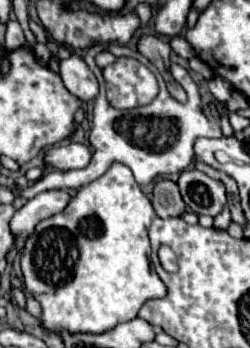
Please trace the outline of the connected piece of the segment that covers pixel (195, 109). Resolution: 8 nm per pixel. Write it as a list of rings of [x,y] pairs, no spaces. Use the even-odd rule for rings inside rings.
[[[94,45],[92,49],[82,53],[82,59],[86,61],[86,65],[92,69],[92,73],[100,81],[100,95],[94,101],[94,113],[92,113],[90,143],[92,143],[94,153],[92,153],[90,165],[84,167],[84,169],[65,172],[53,170],[46,173],[40,181],[36,181],[32,187],[26,187],[26,189],[16,185],[16,189],[18,189],[18,193],[22,197],[32,199],[36,193],[48,191],[48,189],[80,189],[80,187],[92,183],[94,179],[98,179],[100,175],[104,175],[110,169],[112,163],[122,163],[122,165],[130,167],[136,183],[138,185],[148,185],[148,183],[152,183],[158,177],[164,177],[164,175],[172,177],[172,175],[182,173],[184,169],[188,169],[190,161],[194,159],[194,141],[198,137],[222,137],[220,125],[208,121],[208,117],[202,111],[202,99],[200,99],[196,83],[192,81],[188,71],[182,69],[180,65],[178,65],[178,75],[184,75],[184,91],[188,93],[186,103],[176,101],[166,91],[166,85],[162,81],[160,71],[146,57],[142,57],[142,63],[156,75],[156,79],[160,83],[160,93],[154,97],[152,103],[136,107],[132,111],[114,109],[106,101],[106,93],[104,93],[104,85],[102,85],[102,73],[100,73],[98,65],[94,63],[94,55],[98,55],[104,49],[108,49],[116,57],[142,57],[142,53],[138,53],[138,51],[130,49],[130,47],[124,47],[124,45]]]

